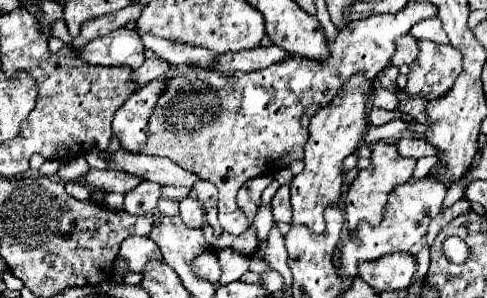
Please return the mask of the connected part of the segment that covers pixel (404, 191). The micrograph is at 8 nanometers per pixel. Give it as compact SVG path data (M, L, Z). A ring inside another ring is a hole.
M432 173L422 177L422 179L410 179L410 181L402 183L400 187L396 187L392 191L392 195L388 197L388 207L386 207L384 221L378 227L372 227L368 223L358 225L356 233L358 233L362 245L354 245L352 239L346 239L342 243L342 249L340 249L342 273L346 277L354 277L356 275L356 265L360 261L378 259L382 255L396 253L396 251L410 251L410 247L426 235L428 223L434 219L434 215L438 215L442 211L442 201L446 197L446 191L448 191L448 187L442 181L438 181Z

